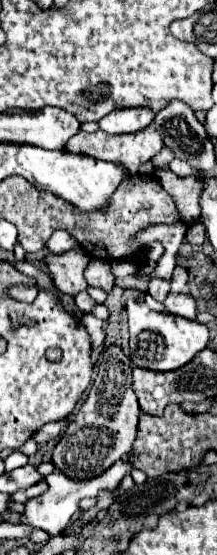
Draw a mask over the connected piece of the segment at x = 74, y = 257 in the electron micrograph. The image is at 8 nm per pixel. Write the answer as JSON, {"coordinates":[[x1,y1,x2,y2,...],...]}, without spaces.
{"coordinates":[[73,248,65,254,49,254,45,258,47,266,49,266,49,274,53,276,57,288,65,294,79,294,81,290,87,290,87,280,83,278,83,272,89,264,89,254,85,254,81,248]]}

